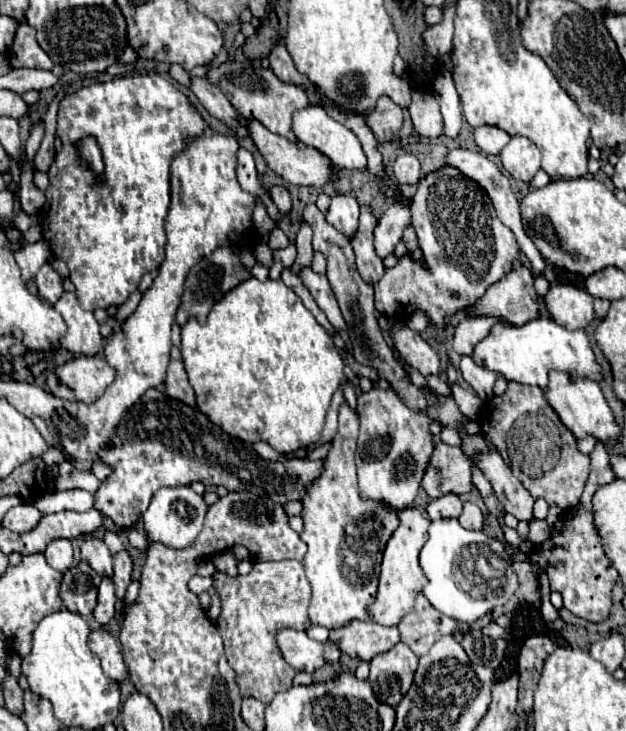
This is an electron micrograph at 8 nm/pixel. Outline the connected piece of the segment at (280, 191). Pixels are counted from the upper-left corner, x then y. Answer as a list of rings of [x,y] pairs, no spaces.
[[[272,187],[270,197],[274,199],[274,203],[280,209],[280,213],[288,213],[290,211],[292,203],[290,203],[290,195],[288,195],[288,191],[284,187]]]

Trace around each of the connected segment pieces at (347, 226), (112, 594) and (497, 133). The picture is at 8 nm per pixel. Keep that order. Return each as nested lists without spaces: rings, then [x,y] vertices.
[[[336,195],[332,197],[330,209],[326,213],[326,221],[346,237],[352,237],[352,233],[356,233],[358,227],[358,215],[360,215],[360,205],[354,197]]]
[[[104,577],[98,589],[98,605],[94,609],[94,619],[100,625],[106,625],[114,619],[116,615],[116,589],[114,581],[110,577]]]
[[[484,125],[484,127],[478,127],[474,131],[474,141],[476,145],[488,153],[488,155],[498,155],[502,151],[502,147],[510,141],[510,135],[498,127],[492,127],[492,125]]]

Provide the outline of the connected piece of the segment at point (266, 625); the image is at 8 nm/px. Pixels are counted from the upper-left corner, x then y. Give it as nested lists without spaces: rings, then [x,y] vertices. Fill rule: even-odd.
[[[256,561],[248,575],[224,577],[214,573],[214,587],[222,597],[222,613],[216,627],[224,639],[224,649],[230,667],[236,671],[236,681],[242,697],[254,697],[268,705],[280,691],[292,687],[296,671],[284,661],[276,635],[282,629],[308,631],[310,585],[304,577],[300,561]]]

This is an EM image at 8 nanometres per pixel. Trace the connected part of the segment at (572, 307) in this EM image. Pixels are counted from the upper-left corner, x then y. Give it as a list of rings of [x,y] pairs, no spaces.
[[[552,285],[544,297],[550,317],[566,329],[584,329],[594,319],[592,297],[574,285]]]

